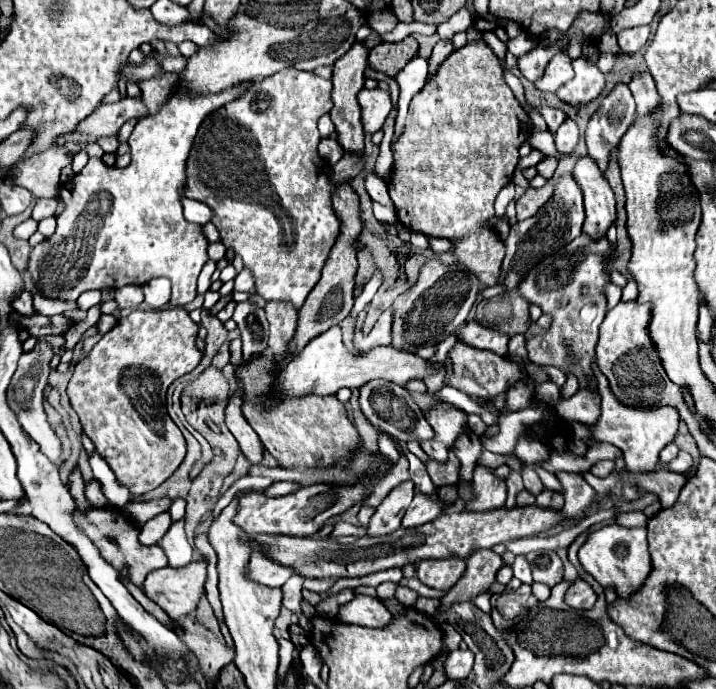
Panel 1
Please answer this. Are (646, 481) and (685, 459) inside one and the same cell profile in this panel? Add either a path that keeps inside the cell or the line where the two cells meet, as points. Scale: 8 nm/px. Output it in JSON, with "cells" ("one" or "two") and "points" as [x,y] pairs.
{"cells":"two","points":[[660,467],[668,469],[672,472],[681,472],[682,474],[688,475]]}

